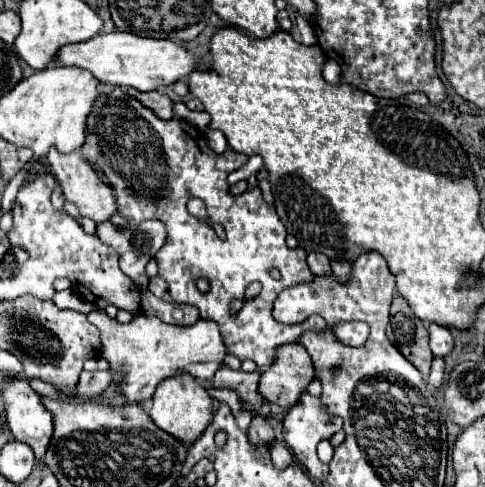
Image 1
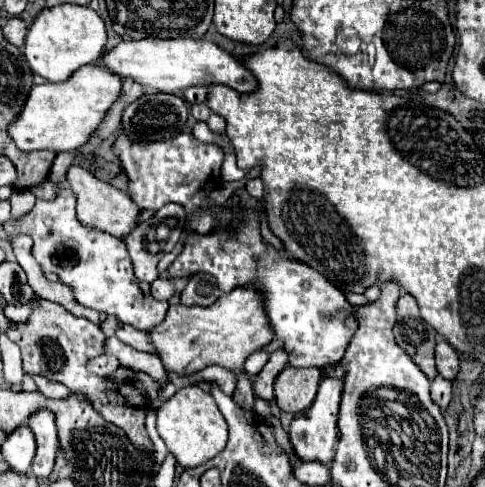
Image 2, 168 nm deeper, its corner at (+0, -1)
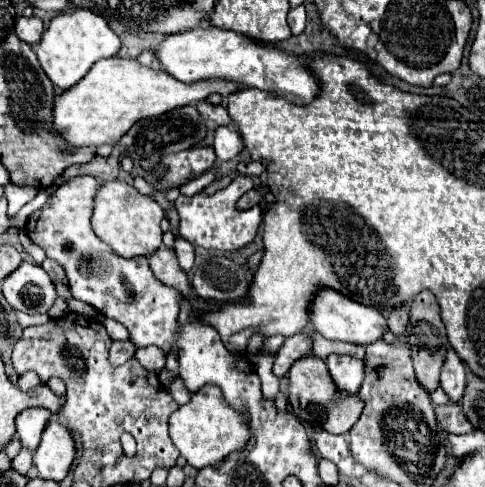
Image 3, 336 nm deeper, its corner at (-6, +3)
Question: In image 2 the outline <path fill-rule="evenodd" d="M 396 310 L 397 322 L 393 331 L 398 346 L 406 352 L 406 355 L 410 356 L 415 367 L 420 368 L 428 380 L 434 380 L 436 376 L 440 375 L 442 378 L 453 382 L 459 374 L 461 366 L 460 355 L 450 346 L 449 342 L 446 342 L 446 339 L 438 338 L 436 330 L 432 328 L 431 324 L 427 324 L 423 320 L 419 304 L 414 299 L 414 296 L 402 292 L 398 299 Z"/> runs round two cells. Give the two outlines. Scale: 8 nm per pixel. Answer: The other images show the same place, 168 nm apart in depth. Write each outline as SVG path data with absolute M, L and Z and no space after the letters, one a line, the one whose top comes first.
M402 292L396 310L397 322L393 328L396 343L428 380L434 380L438 376L435 365L435 346L438 341L436 330L423 320L414 296Z
M438 338L435 346L435 365L438 375L451 382L458 377L461 359L456 350L450 346L446 339Z

